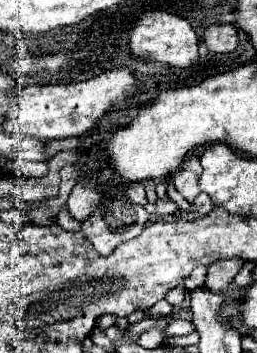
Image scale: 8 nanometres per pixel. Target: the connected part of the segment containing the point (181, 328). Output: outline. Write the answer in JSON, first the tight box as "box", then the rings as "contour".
{"box":[168,318,194,336],"contour":[[[174,318],[168,326],[168,336],[184,336],[184,334],[190,334],[190,332],[194,332],[194,326],[188,320]]]}

